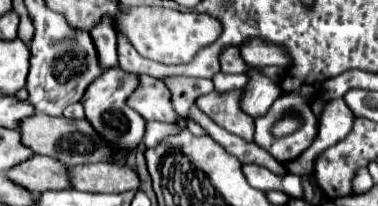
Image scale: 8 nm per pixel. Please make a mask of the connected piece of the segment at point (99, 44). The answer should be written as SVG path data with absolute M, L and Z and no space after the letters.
M104 19L100 25L96 25L90 35L94 39L94 47L96 47L96 53L98 53L98 61L102 65L102 69L114 69L118 67L118 53L116 53L116 45L118 45L118 39L116 39L116 29L112 27L110 19Z

